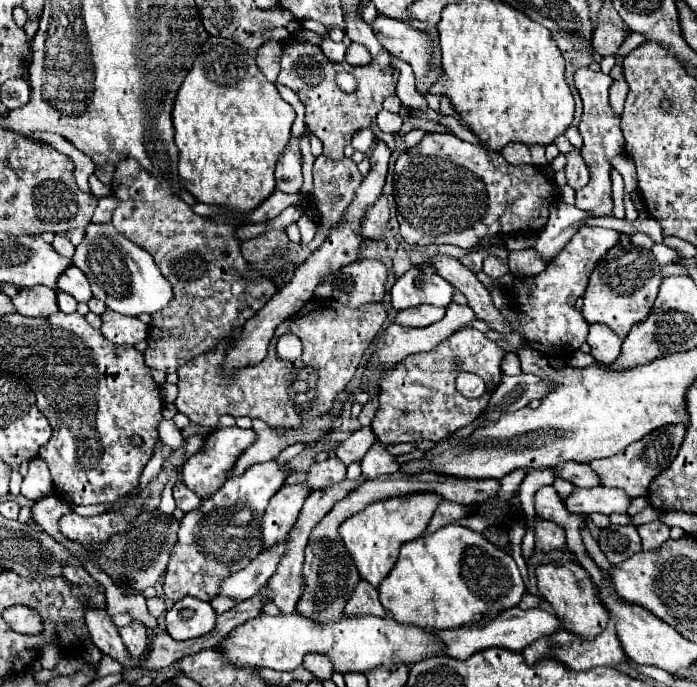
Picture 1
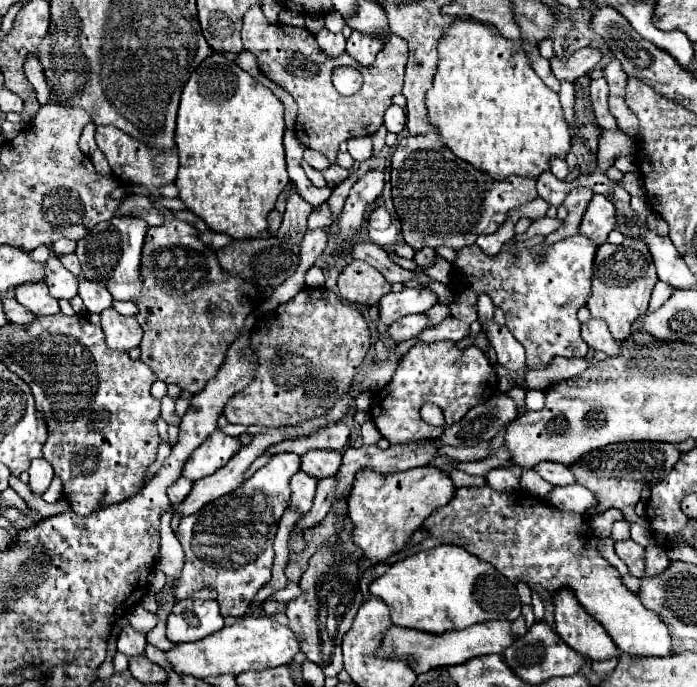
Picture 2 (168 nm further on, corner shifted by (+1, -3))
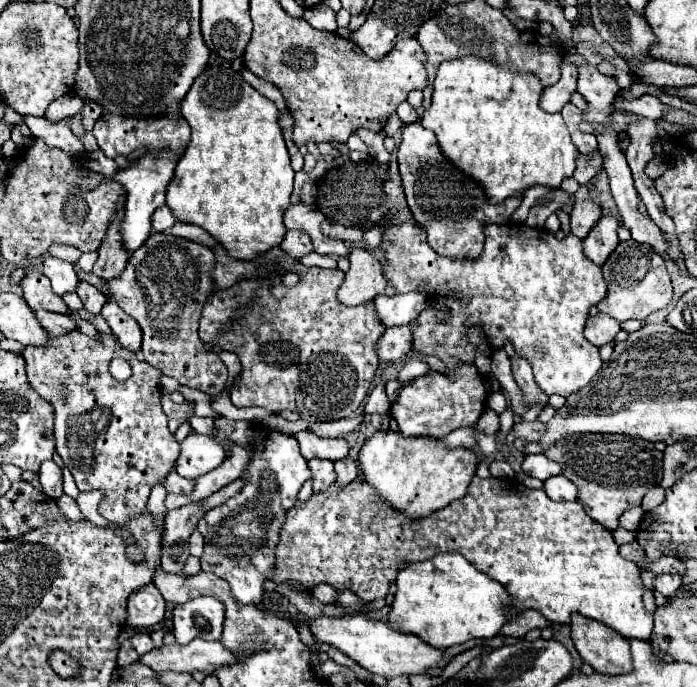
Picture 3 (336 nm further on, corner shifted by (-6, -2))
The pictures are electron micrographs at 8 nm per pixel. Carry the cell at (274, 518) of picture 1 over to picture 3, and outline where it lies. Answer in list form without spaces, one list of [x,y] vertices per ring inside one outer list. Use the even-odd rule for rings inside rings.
[[[309,459],[309,469],[313,473],[313,491],[325,491],[335,481],[333,461],[329,459]]]

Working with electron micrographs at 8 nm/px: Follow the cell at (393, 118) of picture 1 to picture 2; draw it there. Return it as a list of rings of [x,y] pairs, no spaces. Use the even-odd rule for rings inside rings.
[[[390,106],[386,110],[386,116],[384,116],[384,126],[388,128],[388,132],[396,132],[400,134],[406,126],[406,114],[400,106]]]

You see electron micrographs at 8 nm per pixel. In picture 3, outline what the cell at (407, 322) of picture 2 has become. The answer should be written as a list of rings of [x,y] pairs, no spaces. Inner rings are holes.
[[[409,325],[385,329],[381,339],[377,341],[377,357],[381,363],[399,361],[405,353],[411,351],[411,329]]]

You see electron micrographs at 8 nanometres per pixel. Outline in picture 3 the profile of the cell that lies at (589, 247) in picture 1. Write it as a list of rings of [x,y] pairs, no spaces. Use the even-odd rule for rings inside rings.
[[[381,221],[379,229],[383,235],[379,247],[385,251],[385,261],[381,265],[387,281],[395,287],[395,293],[419,291],[425,293],[429,301],[425,311],[409,323],[413,331],[413,347],[419,353],[435,355],[447,369],[453,369],[457,365],[473,365],[477,351],[491,357],[495,351],[503,349],[507,341],[511,341],[519,357],[531,363],[537,385],[547,395],[557,393],[563,397],[569,397],[585,387],[599,371],[603,363],[599,347],[591,345],[583,337],[583,327],[589,317],[589,309],[605,297],[607,287],[601,267],[583,255],[583,245],[575,235],[559,241],[555,235],[547,233],[547,229],[533,229],[525,223],[485,223],[485,253],[475,261],[457,261],[437,255],[427,243],[427,233],[415,221]],[[439,309],[447,309],[449,319],[439,321]]]

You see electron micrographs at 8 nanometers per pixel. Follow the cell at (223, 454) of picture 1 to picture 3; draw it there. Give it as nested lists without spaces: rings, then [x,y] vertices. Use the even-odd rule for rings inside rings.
[[[191,433],[181,443],[181,453],[175,463],[175,471],[185,479],[197,479],[215,467],[219,467],[225,459],[223,447],[209,435]]]

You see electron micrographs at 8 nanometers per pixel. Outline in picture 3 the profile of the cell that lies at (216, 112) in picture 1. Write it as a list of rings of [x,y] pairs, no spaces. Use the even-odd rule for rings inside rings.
[[[207,67],[191,85],[179,105],[183,117],[191,127],[191,141],[187,151],[175,167],[175,175],[167,187],[167,207],[181,223],[203,227],[227,249],[227,255],[239,261],[251,261],[257,255],[281,245],[287,233],[283,225],[283,213],[291,205],[293,175],[289,153],[283,141],[281,127],[277,125],[279,111],[263,95],[259,95],[241,73],[231,67]]]

